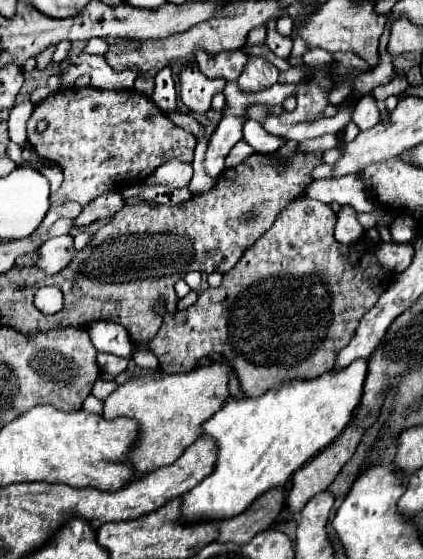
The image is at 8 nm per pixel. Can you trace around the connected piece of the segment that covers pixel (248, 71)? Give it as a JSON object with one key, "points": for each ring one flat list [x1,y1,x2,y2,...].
{"points":[[250,56,238,82,238,88,244,92,262,92,278,82,278,68,264,56]]}

